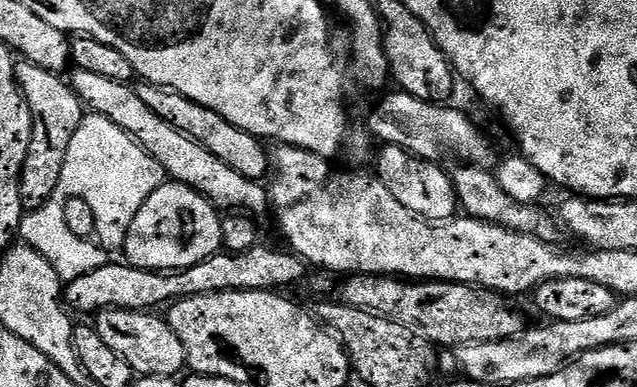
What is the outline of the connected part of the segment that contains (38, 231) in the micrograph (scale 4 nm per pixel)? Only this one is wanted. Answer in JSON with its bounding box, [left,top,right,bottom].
[18,176,110,284]

